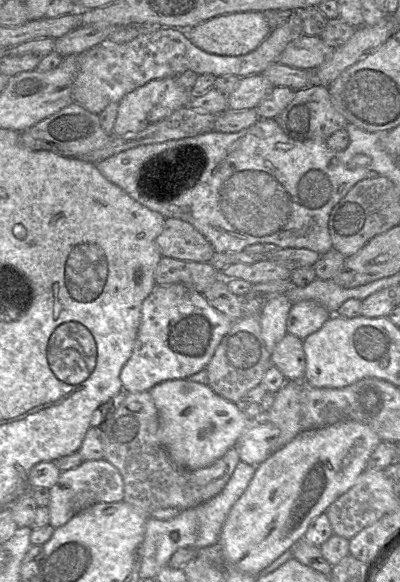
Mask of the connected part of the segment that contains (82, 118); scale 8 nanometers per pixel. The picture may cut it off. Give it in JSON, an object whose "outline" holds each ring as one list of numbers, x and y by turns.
{"outline":[[73,102,20,133,20,142,33,151,46,150,60,155,80,158,103,147,111,139,102,128,99,115]]}

